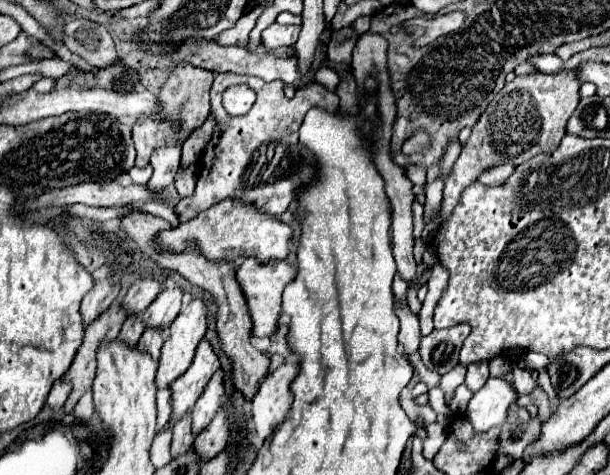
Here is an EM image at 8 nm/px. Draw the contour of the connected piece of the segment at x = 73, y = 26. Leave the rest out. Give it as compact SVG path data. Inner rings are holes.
M78 17L66 25L64 31L66 47L80 55L88 65L104 67L118 59L110 31L90 19Z

